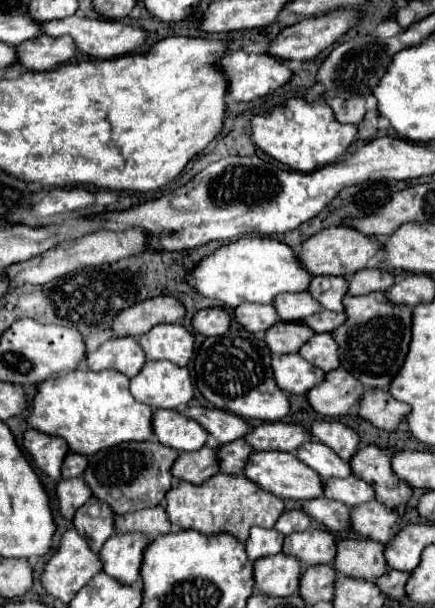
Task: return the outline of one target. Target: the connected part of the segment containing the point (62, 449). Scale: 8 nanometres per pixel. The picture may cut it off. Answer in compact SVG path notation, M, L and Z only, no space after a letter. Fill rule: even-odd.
M27 429L23 437L23 447L33 459L35 467L39 467L47 477L59 481L63 457L69 453L67 441L61 437L47 437L47 433L39 433L37 429Z

